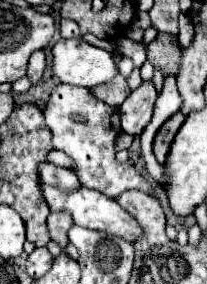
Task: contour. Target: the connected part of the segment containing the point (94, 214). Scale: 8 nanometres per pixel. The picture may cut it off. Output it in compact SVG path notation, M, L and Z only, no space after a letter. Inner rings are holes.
M39 181L39 187L41 187L41 193L45 195L45 201L47 201L47 205L53 213L55 211L69 211L73 221L81 227L105 231L105 233L111 233L111 235L119 235L119 237L123 237L131 243L141 233L137 221L133 221L133 217L115 199L105 197L99 191L93 191L93 189L87 189L87 187L79 187L79 189L73 189L73 191L63 191L57 185L49 185L49 183L43 183L43 181Z

